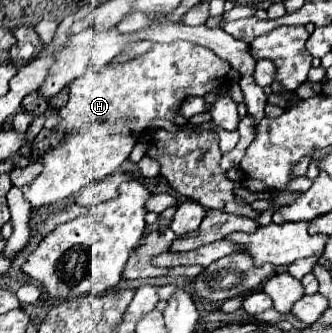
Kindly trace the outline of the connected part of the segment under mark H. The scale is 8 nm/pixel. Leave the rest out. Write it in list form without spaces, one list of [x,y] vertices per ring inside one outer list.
[[[174,41],[168,45],[152,45],[148,53],[132,61],[108,63],[100,71],[86,71],[82,77],[70,81],[70,85],[66,85],[68,101],[58,111],[60,123],[56,127],[56,131],[64,133],[64,141],[44,155],[40,175],[34,179],[34,183],[22,187],[24,199],[30,201],[32,207],[50,205],[68,199],[92,181],[100,181],[116,173],[136,145],[132,141],[142,135],[154,119],[170,121],[170,111],[178,111],[186,97],[204,97],[206,93],[222,89],[228,85],[228,71],[230,63],[222,61],[210,49],[190,41]]]

